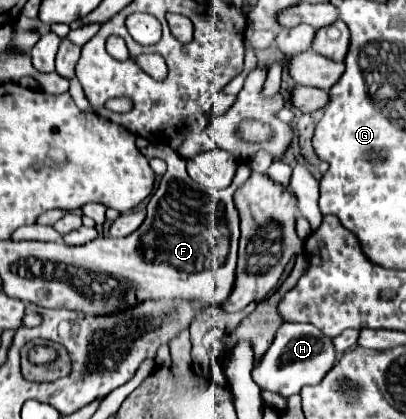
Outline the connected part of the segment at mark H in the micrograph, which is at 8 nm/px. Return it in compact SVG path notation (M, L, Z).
M282 325L276 333L274 343L264 353L260 363L254 367L252 377L258 383L260 389L280 393L284 397L290 397L294 393L300 393L304 385L320 383L330 367L334 367L336 353L334 343L330 337L322 335L314 325Z

